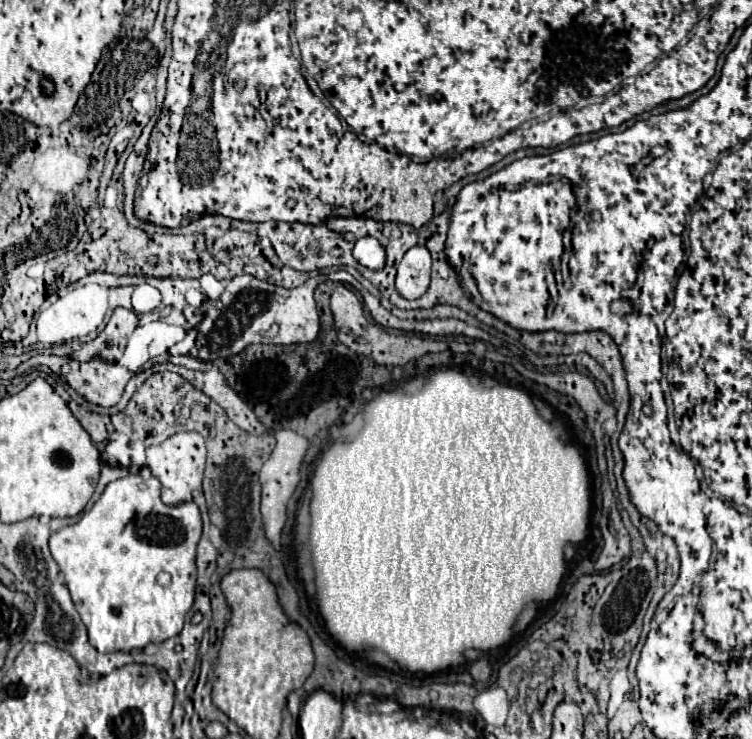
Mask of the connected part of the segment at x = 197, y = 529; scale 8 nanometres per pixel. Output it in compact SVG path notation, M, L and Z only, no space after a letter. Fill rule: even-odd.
M127 475L123 479L117 479L113 483L109 483L103 491L103 495L99 497L99 501L93 505L91 511L85 511L83 517L75 523L75 525L69 525L69 527L63 527L61 531L53 533L51 539L49 539L49 547L51 547L51 555L53 559L57 561L57 565L61 567L61 573L65 575L65 585L69 587L71 591L71 597L73 597L73 603L87 627L87 633L89 633L89 641L91 645L101 651L101 653L109 653L109 651L131 651L131 649L143 649L147 643L163 643L175 635L181 633L183 629L183 617L185 613L191 609L193 601L195 601L195 579L197 579L197 567L195 567L195 551L197 551L197 543L199 543L199 537L201 537L201 515L199 515L199 509L193 501L189 503L183 503L183 505L177 505L177 507L169 507L161 501L159 497L159 479L155 477L149 477L149 479L143 479L141 475ZM161 571L167 571L171 573L171 583L169 585L159 585L157 583L157 575Z

